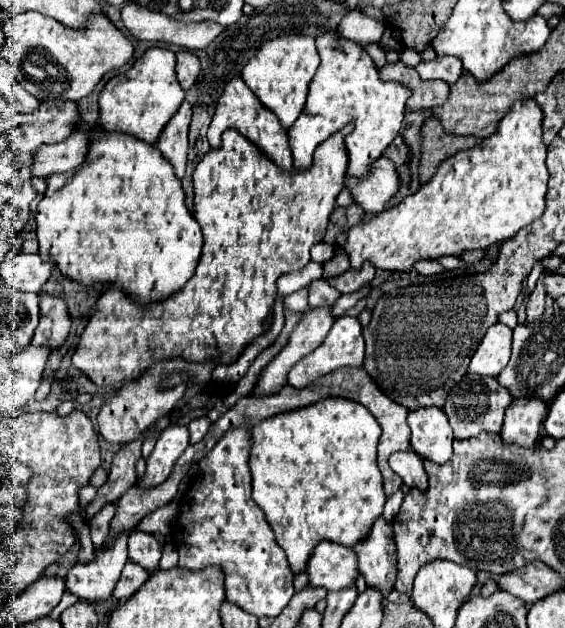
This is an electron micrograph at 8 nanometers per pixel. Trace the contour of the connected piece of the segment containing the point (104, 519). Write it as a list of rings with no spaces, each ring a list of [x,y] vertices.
[[[106,505],[106,509],[102,509],[102,513],[98,513],[98,517],[94,517],[94,521],[90,523],[90,531],[92,531],[92,543],[94,547],[102,547],[102,541],[106,541],[108,531],[110,531],[110,521],[114,517],[114,505]]]

